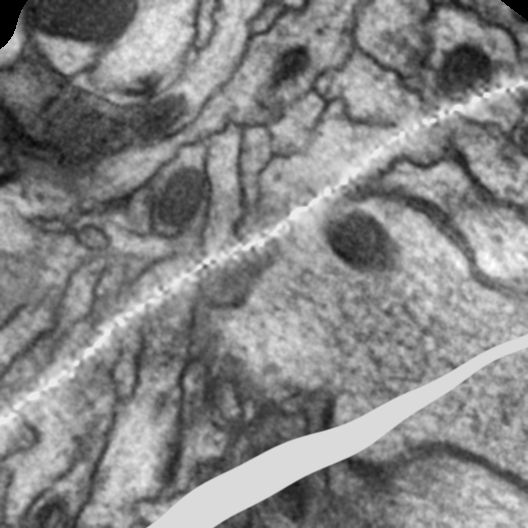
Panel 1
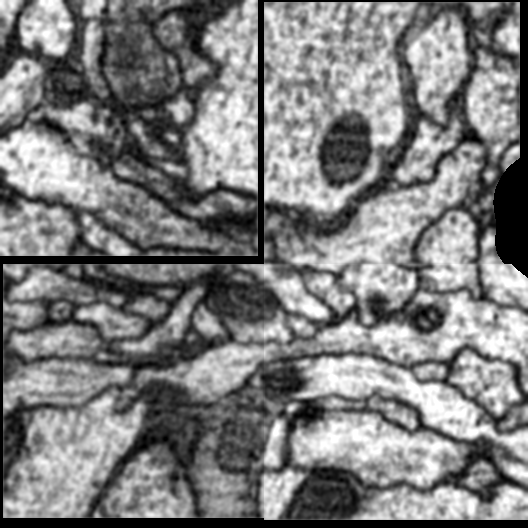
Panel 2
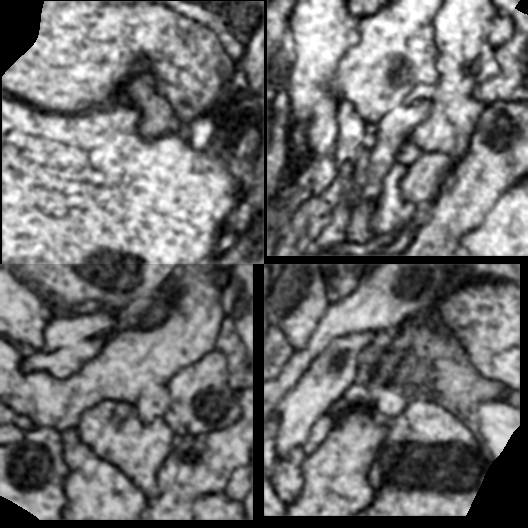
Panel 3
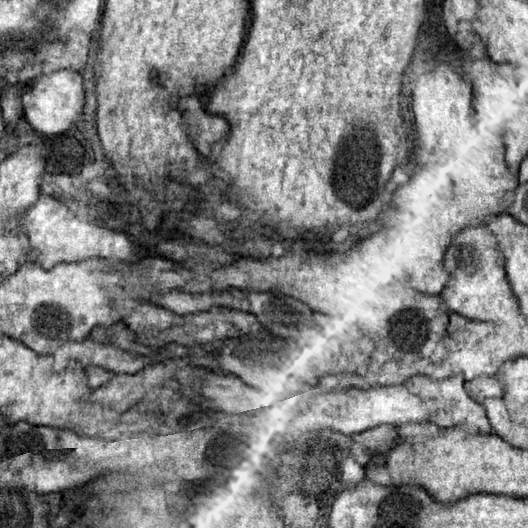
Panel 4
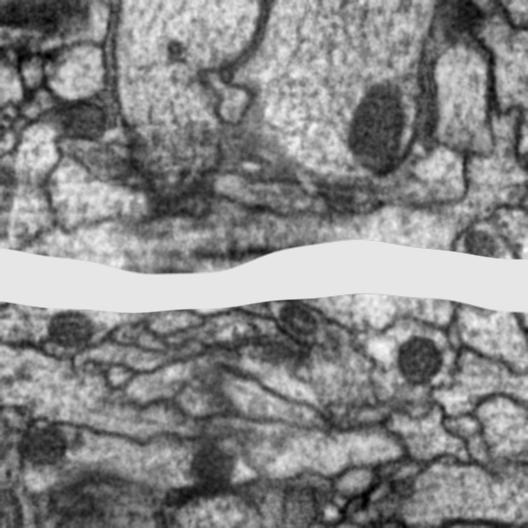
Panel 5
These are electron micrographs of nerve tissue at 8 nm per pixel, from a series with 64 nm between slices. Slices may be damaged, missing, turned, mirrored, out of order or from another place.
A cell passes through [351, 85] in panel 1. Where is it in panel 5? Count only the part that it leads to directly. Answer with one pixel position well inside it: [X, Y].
[487, 324]

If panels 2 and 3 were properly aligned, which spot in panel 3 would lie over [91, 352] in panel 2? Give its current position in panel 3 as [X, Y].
[431, 197]

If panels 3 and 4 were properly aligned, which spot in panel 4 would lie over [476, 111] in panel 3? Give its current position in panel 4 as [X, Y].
[18, 417]

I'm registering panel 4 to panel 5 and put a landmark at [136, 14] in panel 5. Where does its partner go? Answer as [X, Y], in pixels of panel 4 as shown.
[115, 39]

